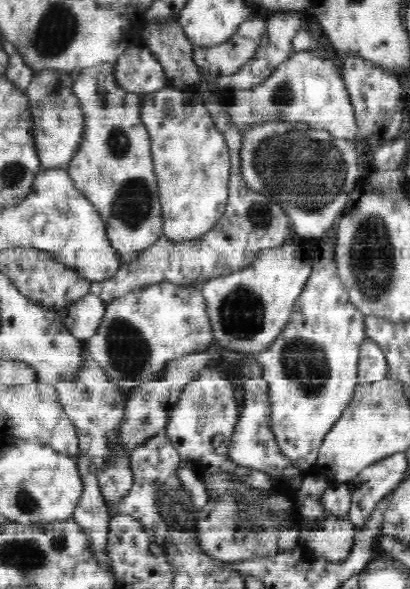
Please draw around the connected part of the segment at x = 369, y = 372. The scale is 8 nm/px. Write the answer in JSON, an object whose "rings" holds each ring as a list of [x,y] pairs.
{"rings":[[[366,340],[361,346],[357,365],[357,380],[360,384],[374,383],[387,377],[388,362],[378,343]]]}

